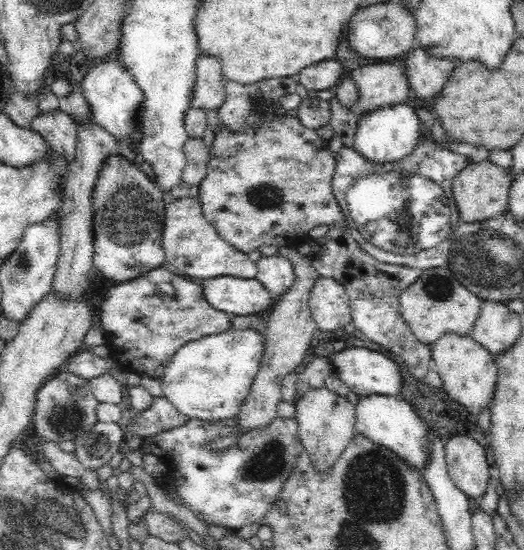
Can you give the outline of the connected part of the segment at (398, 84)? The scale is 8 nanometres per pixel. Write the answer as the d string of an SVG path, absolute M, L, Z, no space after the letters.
M403 57L364 66L349 72L359 97L352 106L358 120L383 107L406 104L411 97Z

